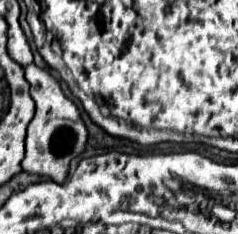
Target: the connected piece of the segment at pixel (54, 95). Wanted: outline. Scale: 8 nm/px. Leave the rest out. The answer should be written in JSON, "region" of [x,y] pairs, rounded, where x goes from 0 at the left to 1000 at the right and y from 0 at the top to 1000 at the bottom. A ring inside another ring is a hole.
{"region":[[[155,278],[105,286],[105,338],[122,355],[122,406],[147,432],[147,500],[122,526],[105,594],[105,679],[88,697],[97,731],[214,756],[239,782],[265,782],[290,731],[298,679],[332,671],[366,611],[366,551],[332,491],[332,466],[265,406],[231,329]]]}

